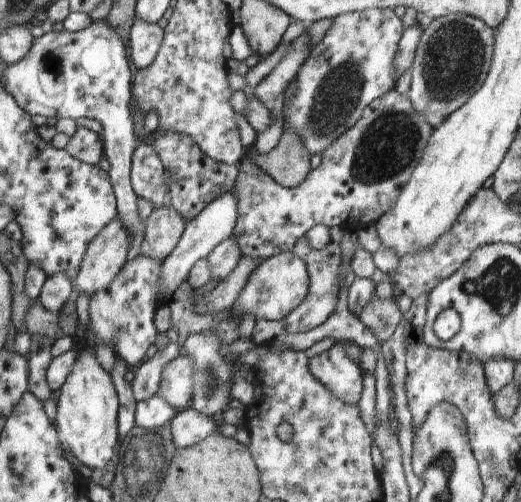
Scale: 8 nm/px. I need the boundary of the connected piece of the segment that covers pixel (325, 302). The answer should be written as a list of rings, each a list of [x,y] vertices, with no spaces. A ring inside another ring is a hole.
[[[330,242],[324,249],[310,250],[306,255],[309,290],[306,297],[282,321],[285,333],[302,333],[322,325],[333,313],[337,304],[340,286],[339,273],[342,264],[340,244]]]

